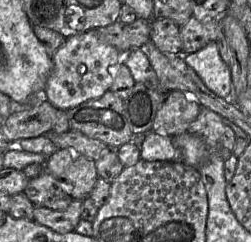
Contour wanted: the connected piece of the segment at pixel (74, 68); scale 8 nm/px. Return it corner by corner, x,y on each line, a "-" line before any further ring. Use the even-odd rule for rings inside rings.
96,29
66,38
51,58
53,67
46,82
43,98
58,110
69,110
88,100
100,98
107,91
110,91
118,68
123,63
123,58
124,56
116,47
99,37

